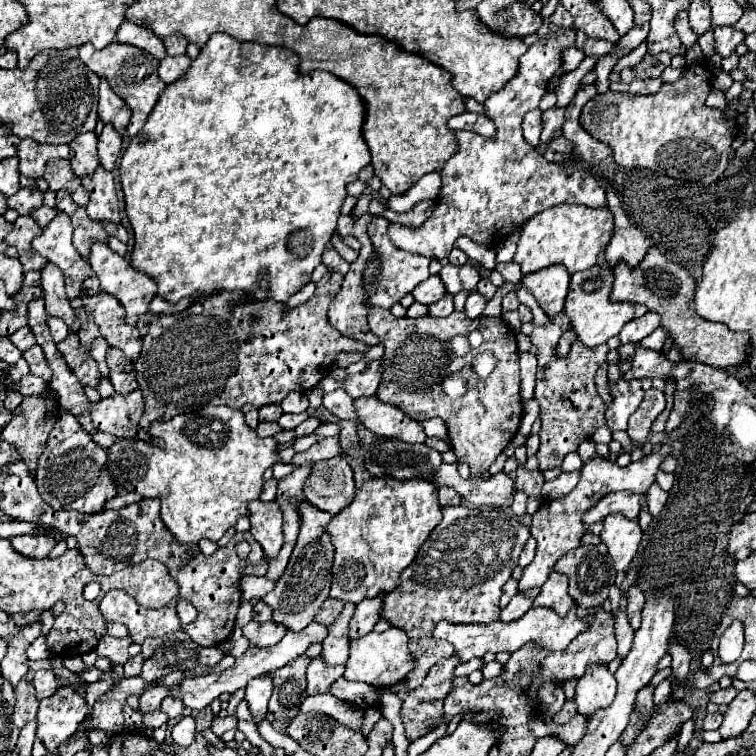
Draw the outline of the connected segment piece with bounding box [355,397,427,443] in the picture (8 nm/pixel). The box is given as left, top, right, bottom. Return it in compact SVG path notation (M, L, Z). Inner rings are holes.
M359 397L355 401L355 409L363 425L375 435L401 439L405 443L425 443L427 439L421 423L409 419L403 411L379 401L377 397Z

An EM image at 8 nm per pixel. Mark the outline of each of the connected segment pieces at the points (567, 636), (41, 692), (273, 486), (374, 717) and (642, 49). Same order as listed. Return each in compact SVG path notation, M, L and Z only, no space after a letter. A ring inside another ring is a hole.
M533 607L531 611L527 611L521 619L513 621L513 623L503 623L503 621L493 621L493 623L479 623L479 625L453 625L447 621L441 621L435 627L435 637L437 639L445 639L449 643L453 643L455 653L463 659L469 661L473 657L483 657L485 653L499 653L499 651L517 651L523 645L535 641L535 645L539 649L549 649L549 651L561 651L565 649L579 633L583 633L585 629L589 629L591 619L581 619L575 609L571 609L565 617L557 615L553 609L549 607Z
M37 671L35 677L33 677L33 685L35 685L35 691L37 691L37 699L39 701L51 697L55 693L55 689L59 687L53 671Z
M271 478L269 481L265 482L263 485L263 491L260 495L260 500L264 502L270 502L276 499L277 493L277 480Z
M369 709L365 712L365 719L363 726L361 728L361 733L364 737L368 736L368 732L371 732L374 724L382 717L382 714L379 710Z
M643 41L637 49L633 49L631 53L627 53L625 57L621 57L621 59L615 63L613 71L619 73L619 71L623 71L623 69L627 69L627 67L633 67L633 65L637 65L645 55L647 55L647 47L645 47L645 41Z

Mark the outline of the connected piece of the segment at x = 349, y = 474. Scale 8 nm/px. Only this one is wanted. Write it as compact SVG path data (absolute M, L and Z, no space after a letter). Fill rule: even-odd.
M343 455L313 465L311 475L303 485L307 501L331 515L345 509L355 497L353 471Z

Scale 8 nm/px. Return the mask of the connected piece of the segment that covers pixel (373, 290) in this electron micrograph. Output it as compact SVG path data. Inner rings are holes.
M375 215L367 227L367 233L369 233L369 239L373 243L373 253L377 255L375 257L375 263L371 267L365 269L365 279L363 279L363 287L365 291L369 293L369 301L371 305L375 307L381 307L381 309L391 309L395 303L399 303L407 293L411 293L421 281L425 281L429 277L429 263L431 259L429 257L423 257L419 253L409 253L409 251L403 251L403 249L397 249L391 241L389 241L389 235L387 235L387 227L389 227L389 221L381 215ZM379 255L381 255L381 271L379 271ZM371 269L371 275L375 279L367 279L367 271Z

